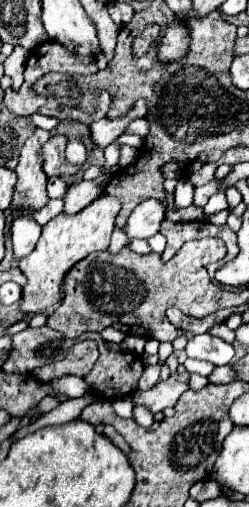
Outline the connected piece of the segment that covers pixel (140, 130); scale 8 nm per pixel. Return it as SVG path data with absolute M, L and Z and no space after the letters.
M137 118L135 122L131 122L125 130L125 134L139 134L139 136L145 136L149 130L149 122L145 118Z

